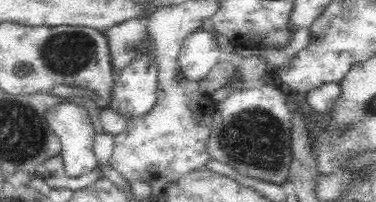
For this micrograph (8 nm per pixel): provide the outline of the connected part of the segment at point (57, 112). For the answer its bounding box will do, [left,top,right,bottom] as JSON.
[46,99,98,177]

